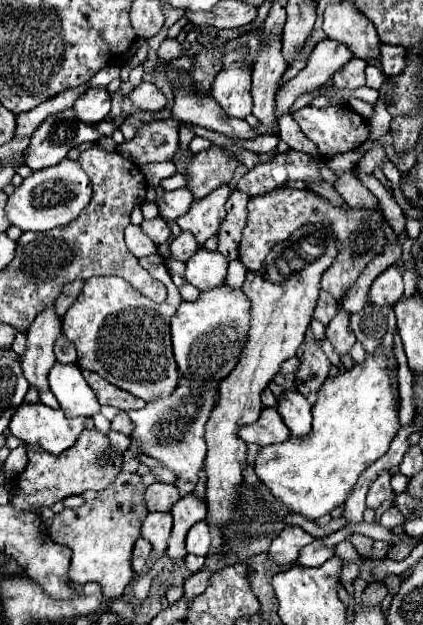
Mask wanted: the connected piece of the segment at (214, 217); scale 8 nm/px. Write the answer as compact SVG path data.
M228 184L218 186L206 198L196 200L192 204L192 208L188 210L188 214L180 216L176 220L176 224L180 226L180 230L192 232L196 236L196 242L202 246L210 236L214 236L218 232L220 224L224 222L224 216L226 216L224 204L226 204L228 196L230 196Z

